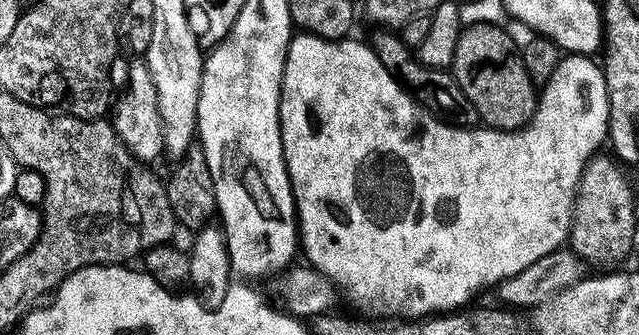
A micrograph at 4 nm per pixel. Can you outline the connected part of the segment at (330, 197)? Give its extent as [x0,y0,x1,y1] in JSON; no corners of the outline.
[279,32,609,319]

